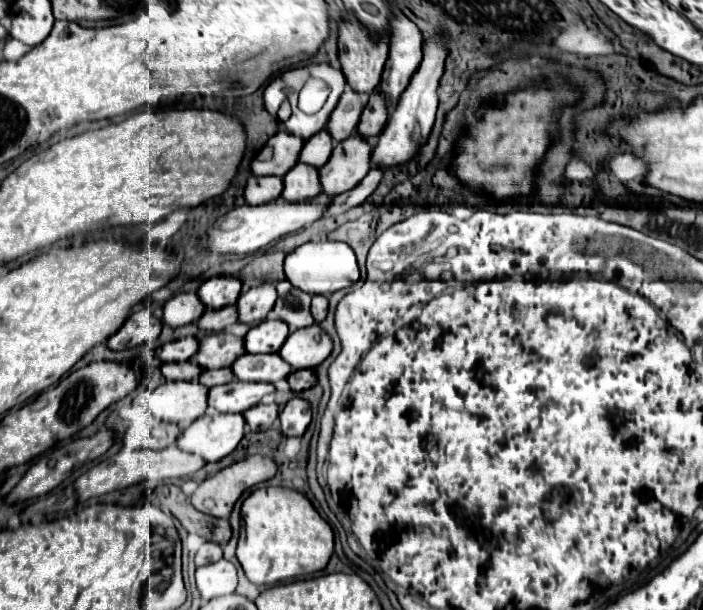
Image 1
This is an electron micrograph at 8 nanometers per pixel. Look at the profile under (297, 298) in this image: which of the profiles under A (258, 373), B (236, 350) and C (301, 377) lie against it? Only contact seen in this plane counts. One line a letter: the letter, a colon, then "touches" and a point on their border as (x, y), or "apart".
A: apart
B: apart
C: apart

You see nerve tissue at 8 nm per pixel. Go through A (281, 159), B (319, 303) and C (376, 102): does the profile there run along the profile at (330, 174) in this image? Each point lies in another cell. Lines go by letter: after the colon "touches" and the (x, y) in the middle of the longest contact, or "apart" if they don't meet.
A: apart
B: apart
C: touches (360, 135)

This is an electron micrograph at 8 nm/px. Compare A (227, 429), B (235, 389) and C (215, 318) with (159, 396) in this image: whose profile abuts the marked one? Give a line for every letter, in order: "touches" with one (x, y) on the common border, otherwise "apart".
A: touches (199, 416)
B: touches (206, 398)
C: apart

